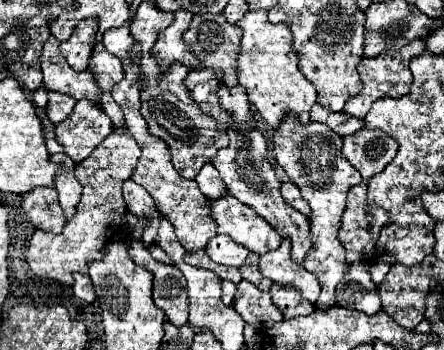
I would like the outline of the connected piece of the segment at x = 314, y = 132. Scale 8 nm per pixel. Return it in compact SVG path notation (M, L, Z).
M289 118L287 124L279 126L279 130L275 130L273 142L275 142L277 164L285 170L285 174L291 178L291 182L297 184L297 188L301 190L301 196L311 206L309 230L311 230L313 244L307 252L303 266L309 272L313 272L321 282L321 296L315 302L315 306L319 310L329 310L337 304L337 300L335 300L337 284L345 278L345 274L349 270L349 264L345 262L345 250L337 238L337 232L341 226L341 216L343 216L346 206L347 190L351 186L363 182L363 178L343 158L343 154L341 154L343 138L323 124L311 122L309 126L301 126L299 122L295 122L295 118Z

